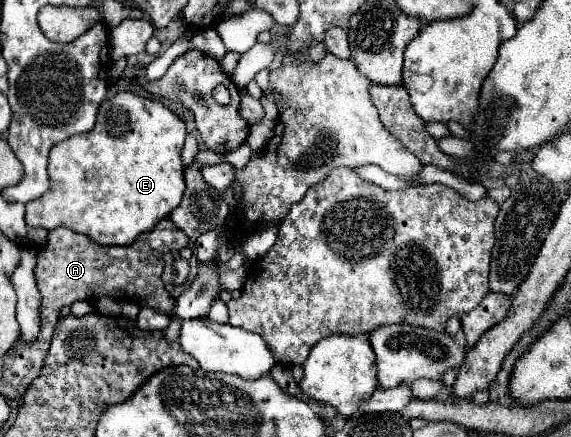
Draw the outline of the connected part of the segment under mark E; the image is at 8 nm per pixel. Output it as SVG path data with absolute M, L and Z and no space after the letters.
M120 92L114 98L104 100L92 132L72 136L52 148L48 164L52 186L44 196L26 204L26 224L46 230L64 226L86 234L102 246L132 244L142 232L150 232L160 220L168 218L182 200L186 188L182 164L184 138L184 122L160 102L140 98L132 92Z

